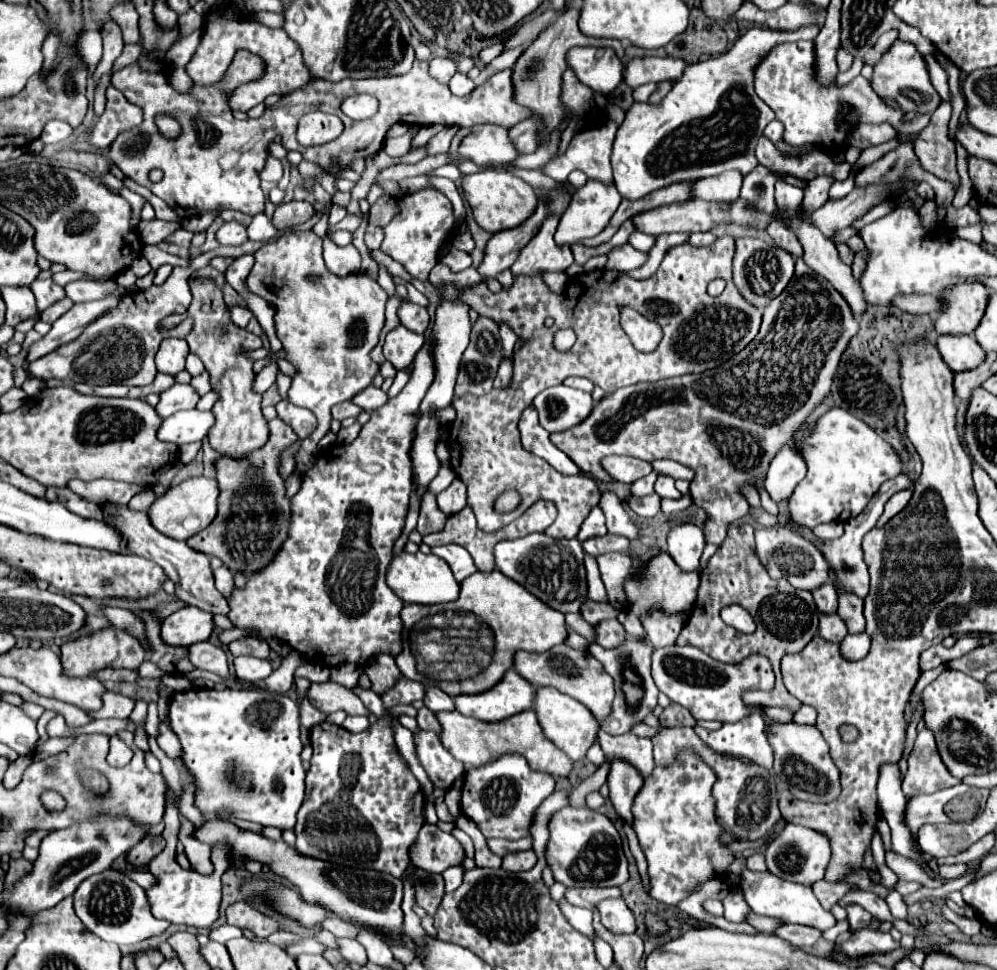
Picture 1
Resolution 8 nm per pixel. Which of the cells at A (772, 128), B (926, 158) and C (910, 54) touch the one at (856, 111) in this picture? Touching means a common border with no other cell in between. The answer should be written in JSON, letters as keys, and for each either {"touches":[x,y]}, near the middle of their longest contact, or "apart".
{"A":{"touches":[782,125]},"B":{"touches":[926,128]},"C":{"touches":[874,90]}}

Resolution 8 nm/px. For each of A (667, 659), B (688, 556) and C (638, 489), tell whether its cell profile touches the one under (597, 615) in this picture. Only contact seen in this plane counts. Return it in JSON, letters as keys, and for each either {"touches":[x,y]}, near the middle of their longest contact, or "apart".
{"A":"apart","B":"apart","C":"apart"}

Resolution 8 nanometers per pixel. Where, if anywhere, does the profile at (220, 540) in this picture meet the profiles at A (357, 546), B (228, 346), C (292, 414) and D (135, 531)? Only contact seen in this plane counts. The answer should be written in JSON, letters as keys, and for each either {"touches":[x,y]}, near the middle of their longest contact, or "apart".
{"A":{"touches":[280,544]},"B":{"touches":[247,455]},"C":{"touches":[289,425]},"D":{"touches":[197,549]}}

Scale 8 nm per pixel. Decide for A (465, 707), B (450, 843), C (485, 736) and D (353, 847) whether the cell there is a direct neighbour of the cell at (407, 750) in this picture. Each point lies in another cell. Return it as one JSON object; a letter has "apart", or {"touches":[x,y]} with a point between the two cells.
{"A":"apart","B":"apart","C":"apart","D":{"touches":[404,759]}}

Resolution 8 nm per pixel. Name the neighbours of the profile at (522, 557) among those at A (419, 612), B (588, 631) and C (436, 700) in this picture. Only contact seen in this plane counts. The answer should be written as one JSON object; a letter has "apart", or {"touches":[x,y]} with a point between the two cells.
{"A":{"touches":[529,592]},"B":{"touches":[572,612]},"C":"apart"}

